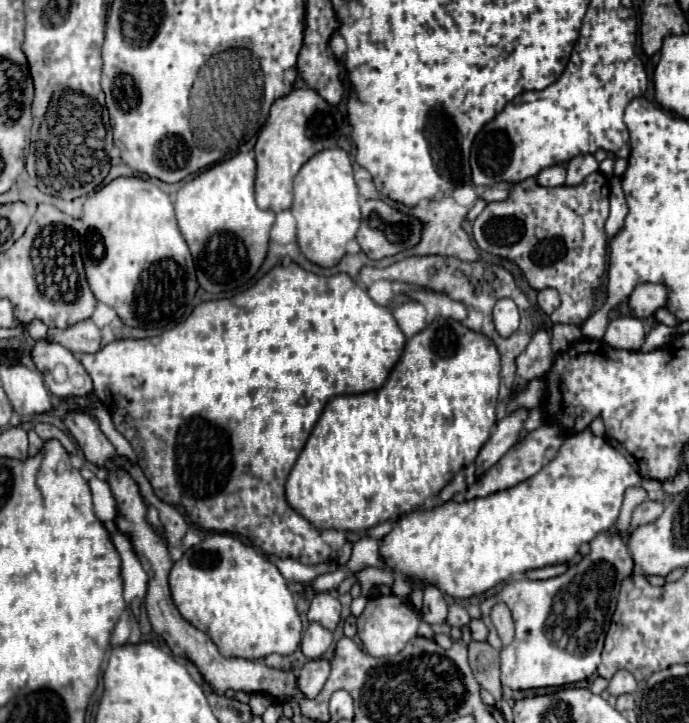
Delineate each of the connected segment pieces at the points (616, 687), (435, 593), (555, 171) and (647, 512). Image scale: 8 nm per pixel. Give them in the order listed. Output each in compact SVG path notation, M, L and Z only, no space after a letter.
M618 670L618 672L612 676L612 680L610 680L610 684L608 684L606 690L608 690L612 696L620 696L620 694L634 692L634 690L636 690L636 680L634 680L634 676L632 676L628 670Z
M424 582L424 606L422 606L422 620L426 620L428 624L440 624L446 622L446 600L442 596L442 592L430 584Z
M564 166L544 168L536 180L540 186L562 186L566 180L566 168Z
M644 500L632 514L632 530L638 528L638 526L644 526L644 524L652 524L652 520L658 520L662 512L664 512L662 502Z

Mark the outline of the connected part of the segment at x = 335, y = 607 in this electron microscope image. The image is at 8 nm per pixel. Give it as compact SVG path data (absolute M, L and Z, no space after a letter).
M320 592L310 602L308 620L318 622L324 628L328 628L330 632L334 632L342 620L342 604L330 592Z

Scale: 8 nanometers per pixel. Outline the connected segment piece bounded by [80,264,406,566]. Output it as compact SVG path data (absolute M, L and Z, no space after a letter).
M290 264L290 266L274 266L266 276L262 276L252 288L248 288L242 294L198 304L184 322L162 332L160 336L144 338L144 340L114 340L102 350L98 350L96 354L84 354L80 362L94 382L96 396L106 404L116 430L132 444L138 456L138 466L144 470L156 496L162 502L182 508L190 518L190 522L204 530L232 534L248 542L250 546L260 548L264 554L272 554L278 558L290 556L302 564L316 566L316 564L328 562L334 556L334 550L322 540L322 534L286 502L284 498L286 478L298 454L302 452L316 420L320 418L324 406L328 404L328 400L340 394L362 394L362 392L378 390L386 382L394 364L400 360L404 342L406 342L406 336L394 322L392 312L386 306L376 304L368 296L368 292L360 288L348 274L334 274L324 278L324 276L306 272L298 264Z

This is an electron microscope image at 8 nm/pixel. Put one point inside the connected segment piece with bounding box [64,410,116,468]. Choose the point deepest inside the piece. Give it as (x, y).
(96, 447)

